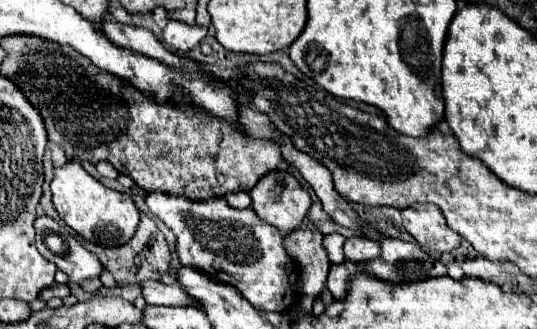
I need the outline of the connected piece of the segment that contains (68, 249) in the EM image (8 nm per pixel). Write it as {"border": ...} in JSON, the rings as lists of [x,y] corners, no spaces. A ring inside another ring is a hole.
{"border":[[[37,216],[37,250],[63,270],[71,282],[83,282],[101,274],[101,262],[95,254],[81,246],[81,242],[49,216]]]}

